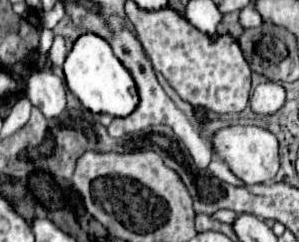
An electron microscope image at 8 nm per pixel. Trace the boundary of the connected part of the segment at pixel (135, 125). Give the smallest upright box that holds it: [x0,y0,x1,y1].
[105,16,213,168]

